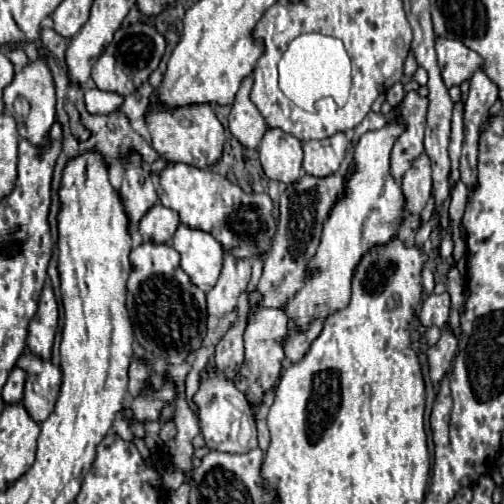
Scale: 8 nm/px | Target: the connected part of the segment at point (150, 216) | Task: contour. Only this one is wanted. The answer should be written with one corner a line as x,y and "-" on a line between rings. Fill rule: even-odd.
157,202
141,218
139,232
143,238
149,238
153,242
171,242
173,230
177,230
177,226
179,226
179,214

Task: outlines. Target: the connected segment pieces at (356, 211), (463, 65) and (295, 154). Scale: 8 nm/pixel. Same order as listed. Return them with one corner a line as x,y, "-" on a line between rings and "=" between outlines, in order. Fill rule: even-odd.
389,124
381,130
373,130
361,136
359,144
353,152
351,174
347,176
345,196
333,206
329,220
323,226
323,236
317,254
311,262
311,276
303,290
299,290
283,308
287,316
297,322
299,330
305,330
309,318
325,318
325,314
333,314
333,310
341,310
349,304
351,298
351,278
353,266
361,260
361,254
369,250
369,246
385,244
395,236
395,226
401,224
401,206
405,200
401,198
401,184
393,180
389,174
389,154
395,138
405,130
401,124
=
437,36
435,52
447,88
459,86
463,80
469,80
473,76
473,70
483,66
481,56
471,48
467,48
461,40
=
267,128
259,142
259,160
271,180
293,184
301,176
301,142
279,128

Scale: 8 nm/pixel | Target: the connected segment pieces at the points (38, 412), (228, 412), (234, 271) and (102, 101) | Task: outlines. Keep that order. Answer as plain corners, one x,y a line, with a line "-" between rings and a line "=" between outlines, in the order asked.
31,354
21,356
17,366
23,366
29,372
23,402
25,406
29,406
29,414
33,412
33,418
37,418
37,422
41,424
53,412
55,400
59,396
61,370
49,360
=
205,368
199,380
199,390
193,396
193,404
197,406
197,416
201,420
201,434
211,450
243,454
257,448
257,428
251,406
245,394
237,390
233,380
225,378
213,368
=
231,250
223,254
223,268
217,284
207,292
207,310
213,316
223,316
237,306
239,294
247,288
251,278
251,260
237,258
=
99,88
85,92
85,104
91,114
111,114
123,104
123,96
115,92
103,92

